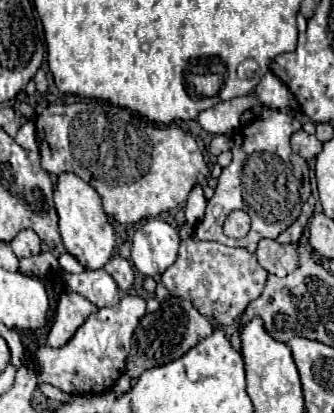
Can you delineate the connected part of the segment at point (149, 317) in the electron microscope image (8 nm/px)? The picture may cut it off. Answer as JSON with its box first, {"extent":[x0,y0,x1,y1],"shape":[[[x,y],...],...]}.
{"extent":[126,296,214,378],"shape":[[[170,296],[168,300],[164,300],[160,304],[160,308],[156,312],[148,312],[140,320],[140,324],[134,332],[134,342],[132,342],[130,356],[126,360],[126,374],[130,378],[138,378],[148,368],[156,368],[156,366],[168,364],[168,362],[184,356],[202,338],[210,336],[212,330],[214,330],[214,326],[210,324],[210,320],[206,316],[202,316],[194,308],[192,302]]]}

